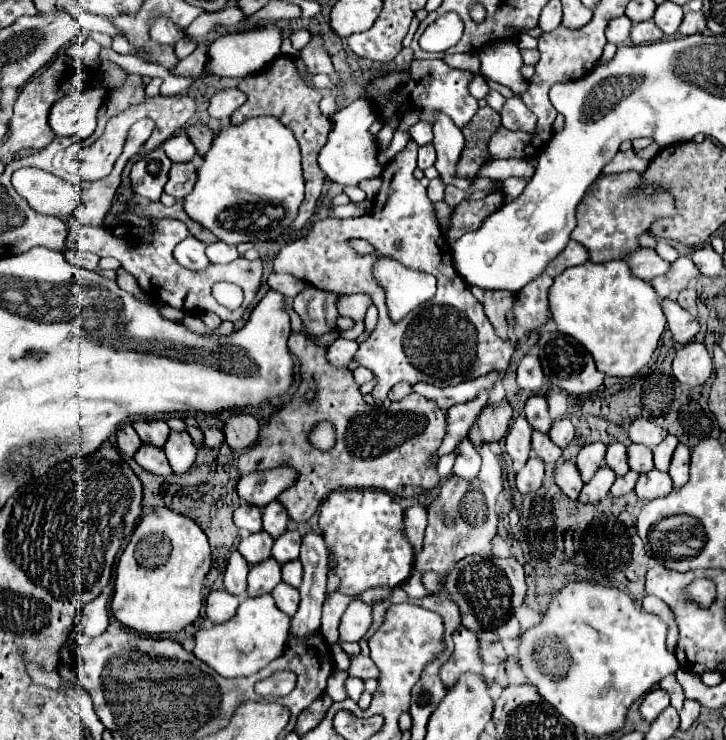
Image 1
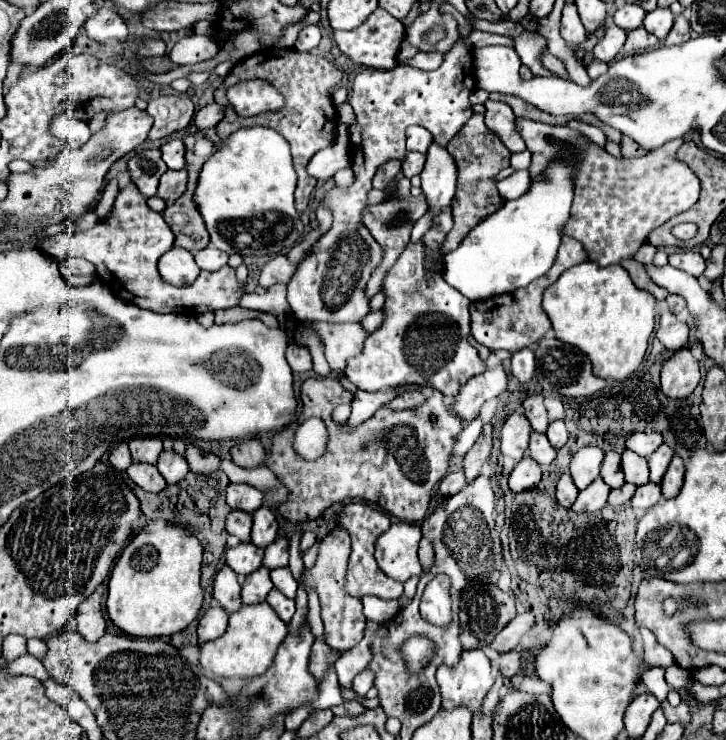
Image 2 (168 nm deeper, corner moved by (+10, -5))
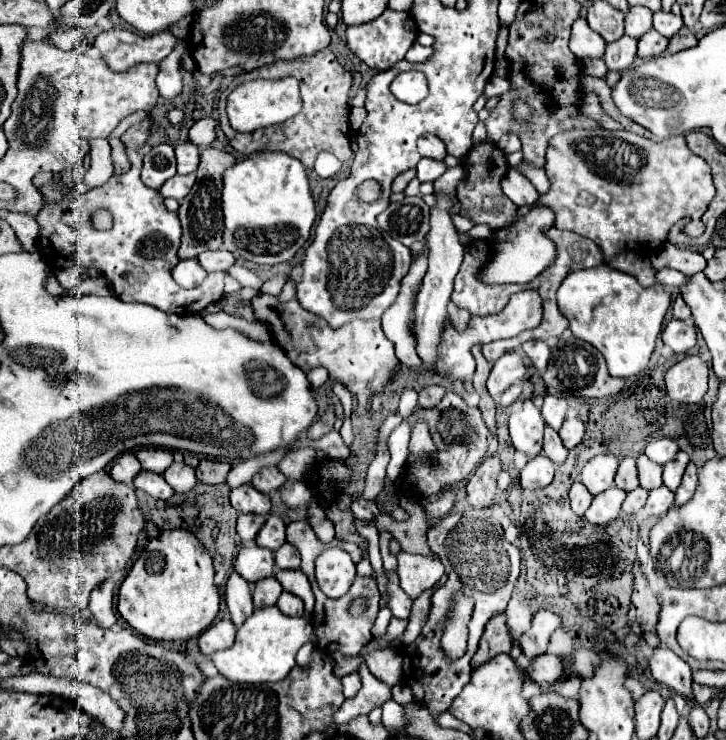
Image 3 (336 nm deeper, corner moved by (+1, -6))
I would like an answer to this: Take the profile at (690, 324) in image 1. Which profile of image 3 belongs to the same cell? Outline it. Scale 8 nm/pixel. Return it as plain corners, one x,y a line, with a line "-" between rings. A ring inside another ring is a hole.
673,318
665,326
665,330
661,332
661,338
675,354
685,354
695,346
697,328
691,322
683,322
683,320

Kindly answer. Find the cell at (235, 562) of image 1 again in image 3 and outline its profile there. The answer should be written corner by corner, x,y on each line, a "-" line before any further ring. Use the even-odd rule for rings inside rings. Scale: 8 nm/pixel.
233,572
227,580
225,588
225,602
231,612
231,620
235,626
241,626
251,614
253,614
253,602
251,602
251,588
245,578
241,578
237,572

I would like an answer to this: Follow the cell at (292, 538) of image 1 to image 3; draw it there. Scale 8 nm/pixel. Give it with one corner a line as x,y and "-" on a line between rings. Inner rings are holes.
285,542
285,546
281,546
275,552
275,566
277,568
299,568
299,554
297,548
289,542

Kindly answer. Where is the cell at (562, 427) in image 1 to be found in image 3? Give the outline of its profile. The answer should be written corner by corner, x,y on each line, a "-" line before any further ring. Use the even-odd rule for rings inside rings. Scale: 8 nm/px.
579,418
565,420
563,426
561,426
561,430
559,430
559,436
563,440
563,446
569,448
569,450
575,448
581,442
583,434
585,434
585,426
583,426
583,422

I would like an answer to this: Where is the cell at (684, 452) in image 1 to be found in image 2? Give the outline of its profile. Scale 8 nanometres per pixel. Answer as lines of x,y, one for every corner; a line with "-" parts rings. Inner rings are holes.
674,455
674,459
672,459
672,463
670,463
670,467
668,467
668,471
660,483
662,497
664,499
676,497
680,493
682,485
684,485
684,463
678,455

